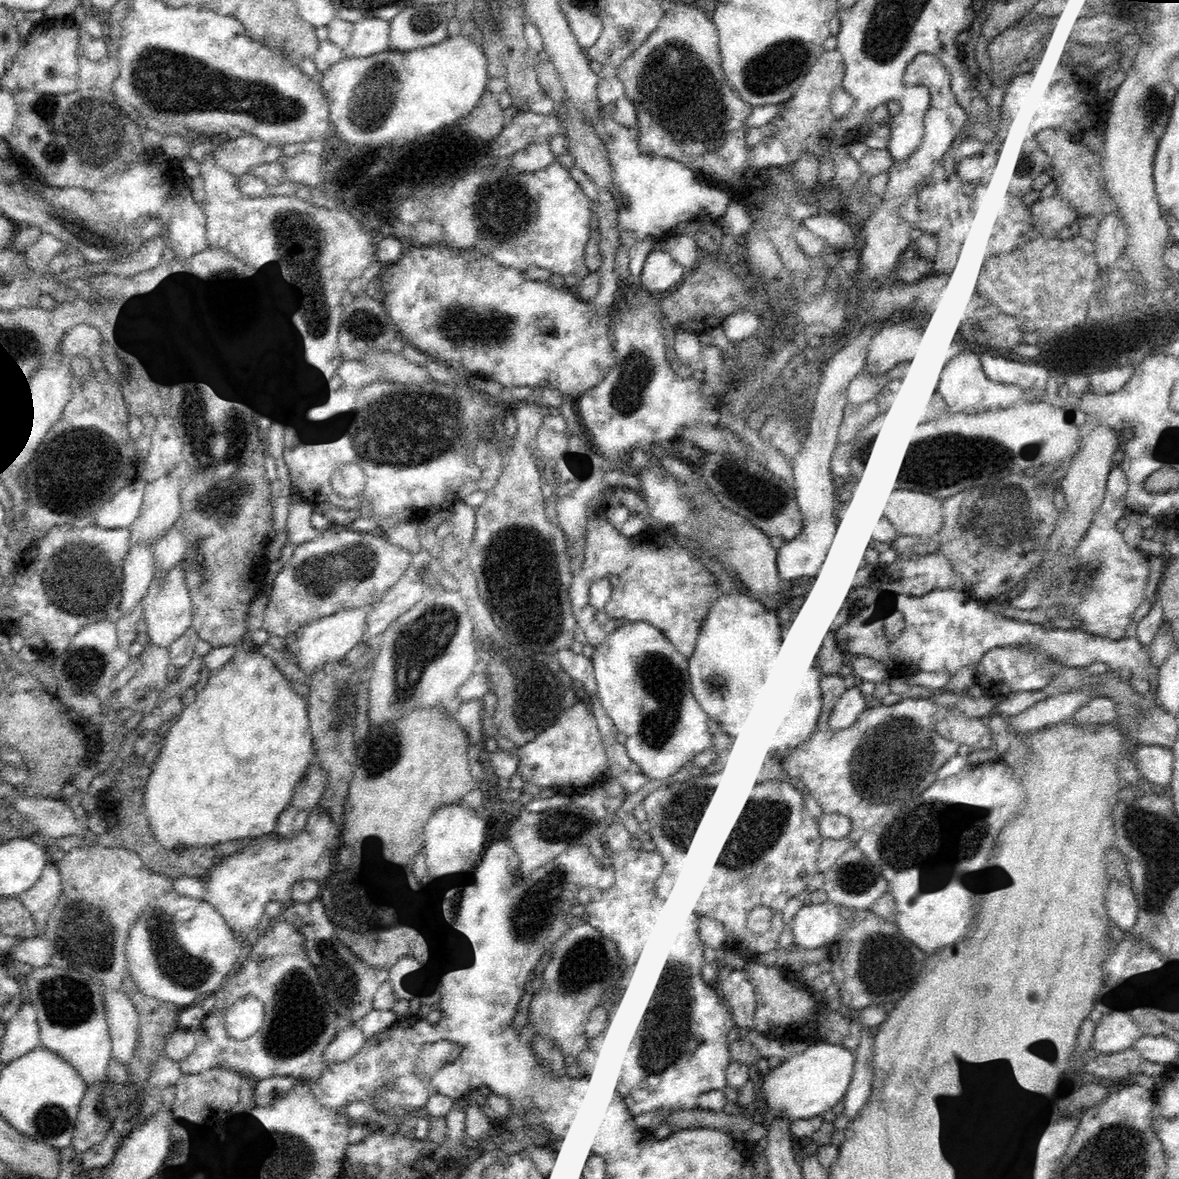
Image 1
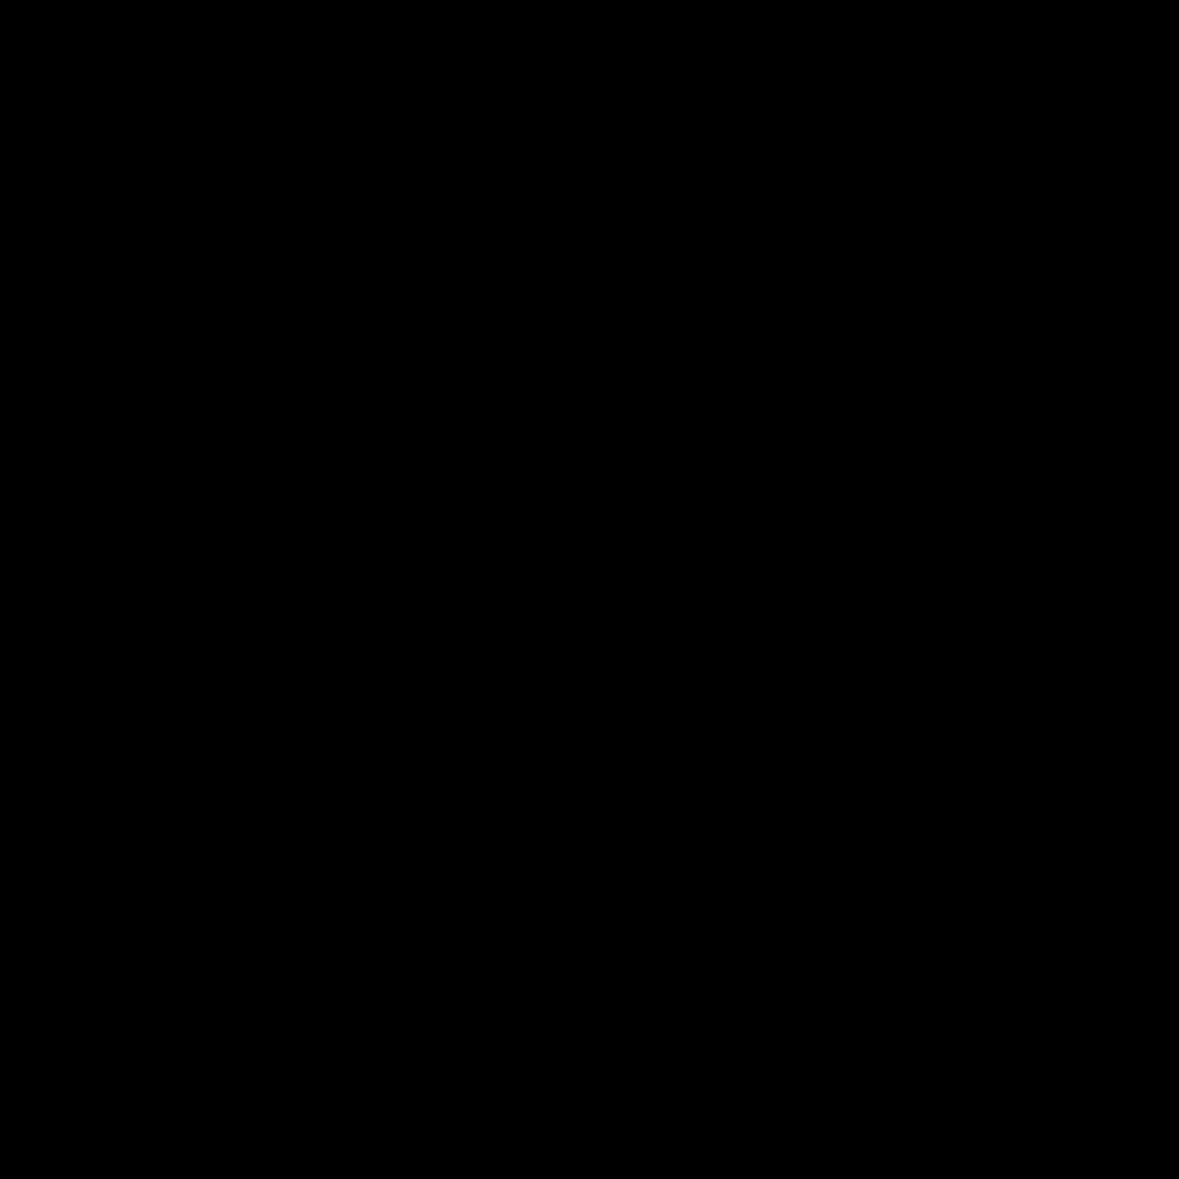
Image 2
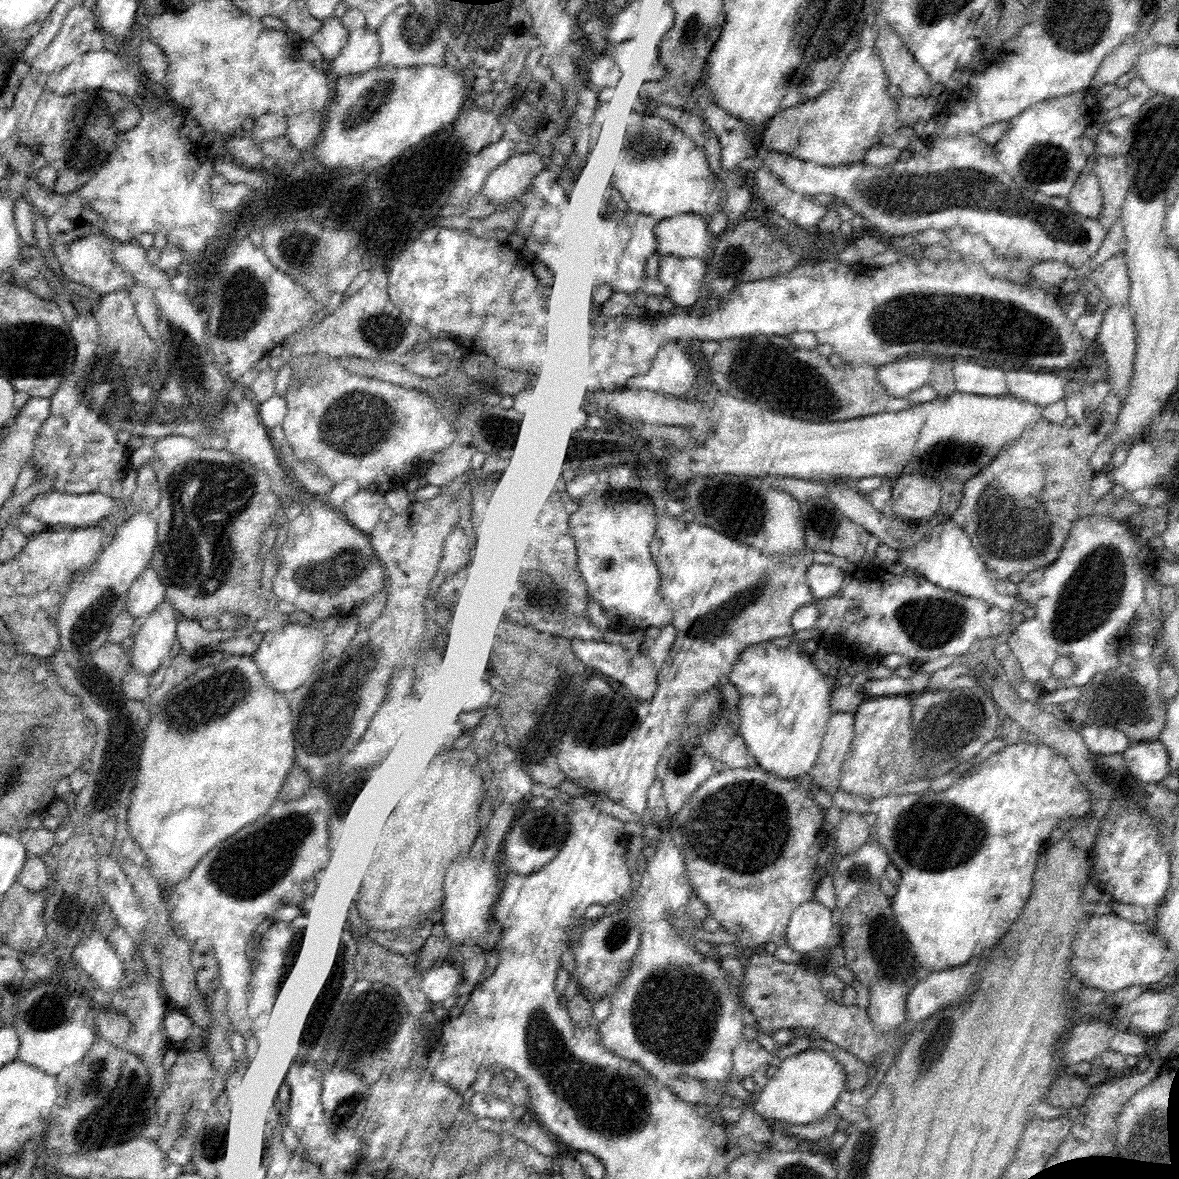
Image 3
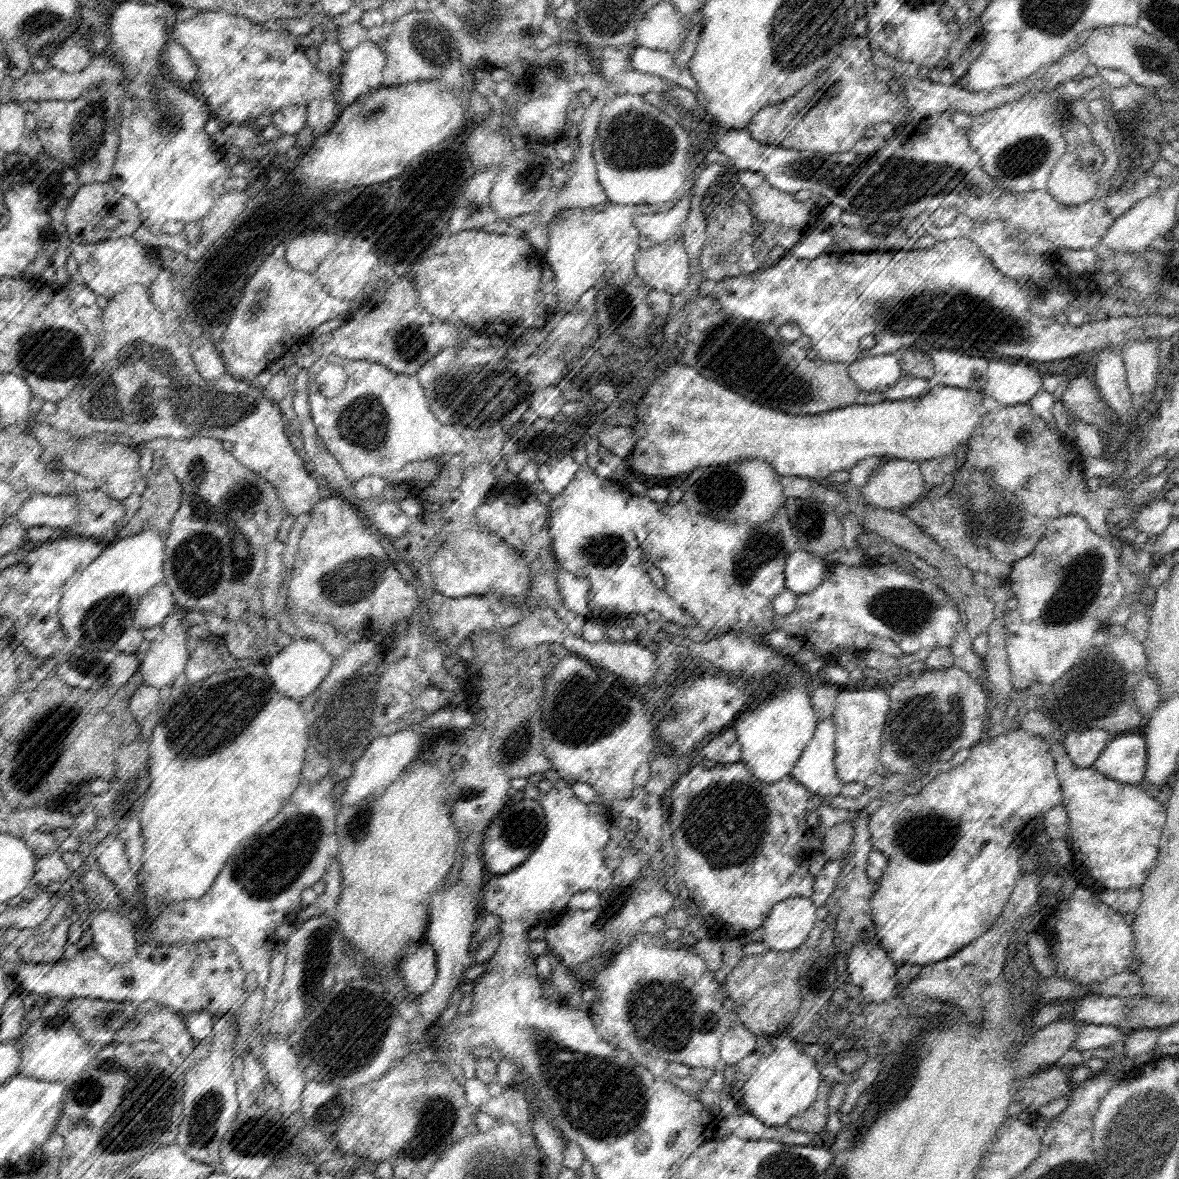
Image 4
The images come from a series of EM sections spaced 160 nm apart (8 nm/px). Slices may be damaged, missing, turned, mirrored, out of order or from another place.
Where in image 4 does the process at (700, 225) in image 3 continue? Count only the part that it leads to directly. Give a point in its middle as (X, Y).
(660, 227)

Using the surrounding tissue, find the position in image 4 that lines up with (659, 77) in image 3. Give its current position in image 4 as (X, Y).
(651, 74)

